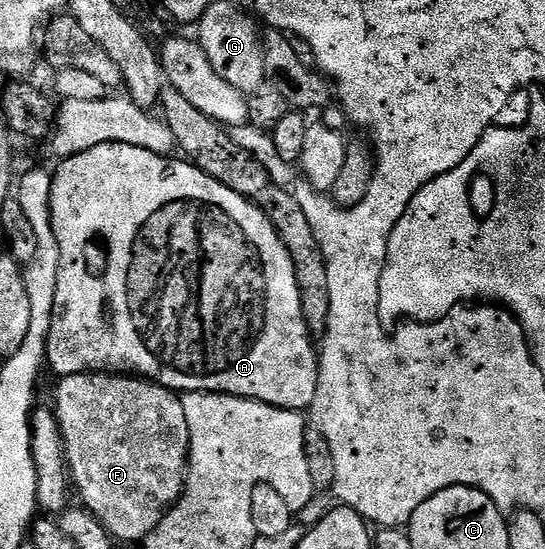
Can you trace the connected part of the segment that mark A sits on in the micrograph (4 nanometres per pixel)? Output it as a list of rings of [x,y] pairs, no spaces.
[[[106,143],[105,145],[97,145],[93,149],[85,149],[85,153],[77,153],[76,155],[68,155],[62,160],[63,163],[59,168],[54,168],[53,178],[51,181],[51,224],[53,225],[53,233],[57,237],[57,245],[61,253],[61,261],[59,262],[59,272],[57,273],[57,293],[55,294],[55,314],[51,317],[51,332],[47,338],[47,358],[46,366],[56,371],[56,376],[65,375],[81,375],[84,373],[134,373],[139,377],[146,377],[152,383],[159,383],[163,387],[169,388],[176,393],[186,393],[188,391],[214,391],[225,395],[236,395],[242,399],[256,399],[262,403],[268,403],[274,407],[280,407],[286,411],[306,412],[315,402],[315,394],[317,393],[317,377],[319,376],[319,355],[317,347],[311,344],[313,332],[308,327],[305,317],[303,316],[303,306],[301,305],[301,293],[297,285],[297,277],[295,276],[295,266],[291,260],[291,254],[285,249],[285,245],[281,241],[281,237],[275,231],[275,226],[271,224],[271,218],[265,214],[261,208],[246,199],[241,193],[237,193],[233,189],[229,189],[221,181],[217,181],[213,177],[209,177],[200,167],[188,161],[186,158],[168,157],[158,155],[149,149],[134,147],[128,143]]]

